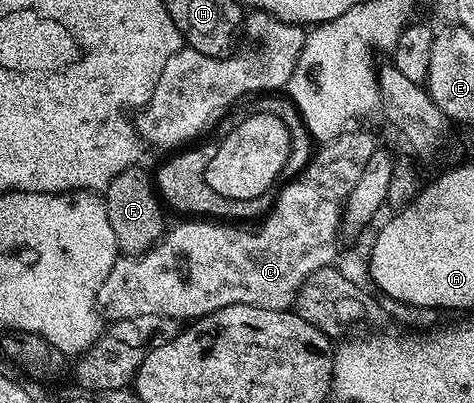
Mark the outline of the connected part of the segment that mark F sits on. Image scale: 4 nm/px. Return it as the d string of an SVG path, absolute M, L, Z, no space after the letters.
M135 164L124 172L117 174L104 191L104 201L108 208L108 222L112 224L112 232L116 232L118 249L123 255L137 256L146 253L156 245L167 229L168 223L162 215L163 203L156 189L156 182Z

